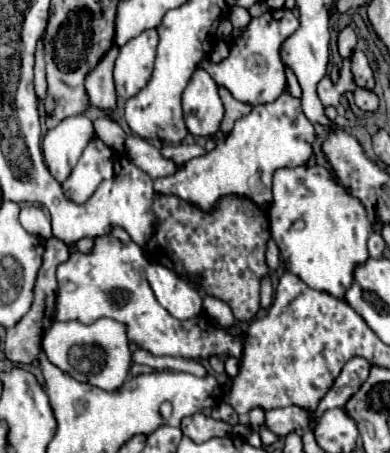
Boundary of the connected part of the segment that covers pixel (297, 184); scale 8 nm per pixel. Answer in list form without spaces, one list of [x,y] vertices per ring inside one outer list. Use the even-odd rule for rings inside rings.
[[[294,166],[278,168],[272,178],[274,200],[268,208],[270,232],[274,242],[282,252],[286,270],[300,276],[310,288],[328,292],[330,296],[344,298],[348,284],[352,282],[352,268],[368,260],[366,240],[372,234],[372,222],[366,216],[366,208],[358,198],[354,198],[342,184],[336,182],[334,170],[328,166]]]

